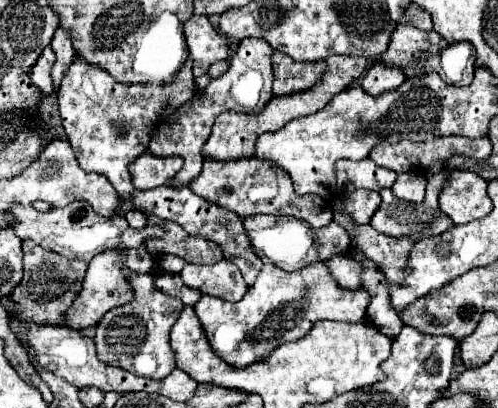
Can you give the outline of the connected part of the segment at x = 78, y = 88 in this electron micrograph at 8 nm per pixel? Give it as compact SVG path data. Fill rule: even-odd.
M73 58L71 66L65 72L65 78L59 84L57 98L63 118L63 128L67 140L73 146L75 158L81 168L87 172L103 174L121 198L133 194L129 164L149 148L149 138L155 126L173 114L181 104L189 102L195 94L195 78L191 74L193 58L187 58L177 76L163 84L121 84L103 68L87 64L83 58ZM127 122L129 132L121 132L119 124Z

